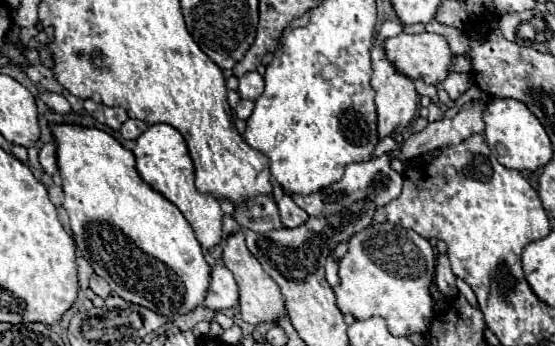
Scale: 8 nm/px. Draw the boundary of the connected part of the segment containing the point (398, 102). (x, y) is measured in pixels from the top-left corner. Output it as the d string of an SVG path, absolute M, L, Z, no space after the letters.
M387 20L379 28L379 32L375 36L375 44L371 46L371 62L373 62L371 86L375 90L375 104L377 104L377 114L379 114L379 138L389 136L389 134L393 134L393 136L401 134L413 122L413 118L417 114L419 94L415 92L415 82L409 80L409 76L401 76L401 72L397 72L397 68L393 68L393 64L389 64L389 60L385 56L385 40L391 36L397 36L401 32L403 32L401 22Z

